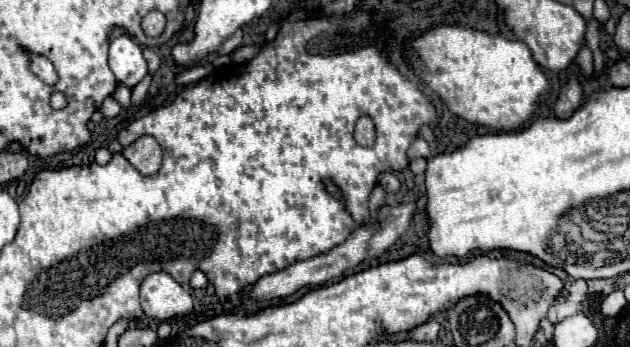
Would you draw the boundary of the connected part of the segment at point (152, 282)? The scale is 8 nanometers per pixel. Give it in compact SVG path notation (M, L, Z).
M152 273L140 285L142 311L152 317L166 321L176 315L192 311L192 297L184 291L168 273Z

